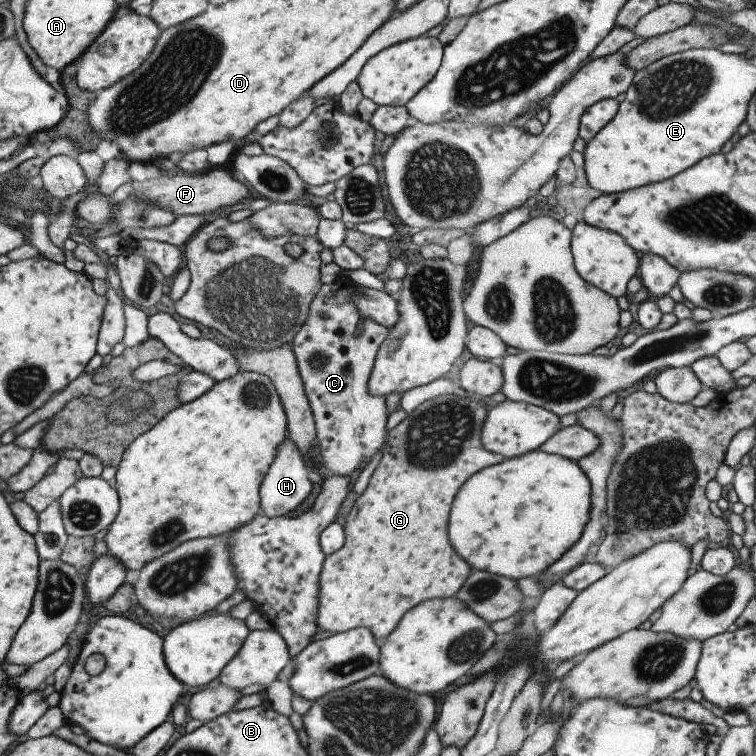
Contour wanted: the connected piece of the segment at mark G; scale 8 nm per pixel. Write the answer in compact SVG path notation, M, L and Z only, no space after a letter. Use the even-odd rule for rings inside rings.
M439 396L423 401L387 432L383 456L343 522L343 547L325 555L322 561L314 621L319 631L335 635L364 627L374 640L379 640L386 638L411 608L430 599L453 597L459 591L471 569L447 542L447 512L467 478L504 460L482 448L480 429L486 412L485 405L474 400Z

